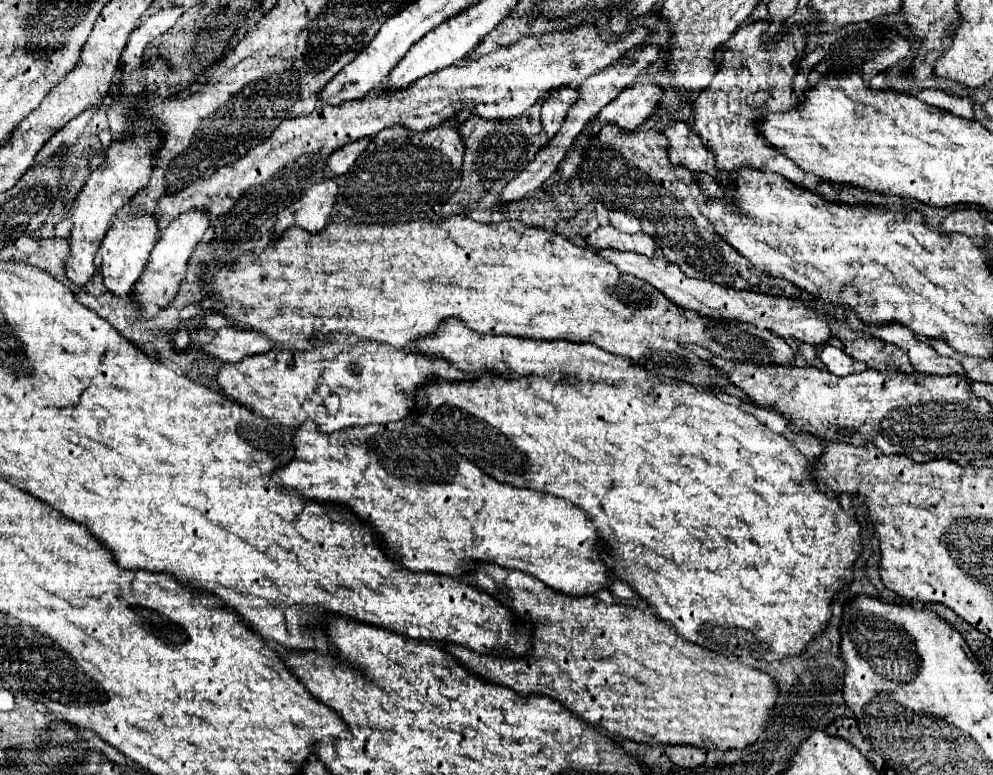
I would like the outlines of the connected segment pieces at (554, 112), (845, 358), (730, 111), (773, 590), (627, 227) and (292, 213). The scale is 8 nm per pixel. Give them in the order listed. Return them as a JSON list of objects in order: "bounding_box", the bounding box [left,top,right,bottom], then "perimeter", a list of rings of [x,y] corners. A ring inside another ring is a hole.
[{"bounding_box":[540,87,578,139],"perimeter":[[[566,87],[566,89],[552,91],[544,99],[540,121],[542,121],[542,129],[544,129],[548,139],[552,139],[560,131],[564,117],[568,113],[568,105],[572,105],[572,101],[576,101],[576,97],[578,97],[578,93],[572,91],[570,87]]]},{"bounding_box":[818,345,866,377],"perimeter":[[[818,345],[818,349],[820,349],[820,359],[826,365],[826,369],[838,377],[844,377],[850,373],[860,373],[866,369],[866,365],[862,361],[852,359],[850,355],[846,355],[844,351],[840,351],[836,347],[830,347],[830,345],[820,347]]]},{"bounding_box":[694,21,870,203],"perimeter":[[[756,21],[752,25],[740,27],[724,45],[720,45],[718,57],[718,73],[714,75],[708,89],[700,91],[694,101],[694,131],[702,139],[704,145],[716,155],[718,171],[738,171],[742,167],[754,167],[760,171],[780,173],[784,179],[794,185],[814,191],[826,201],[840,203],[856,203],[870,201],[866,191],[860,189],[840,189],[838,195],[830,195],[830,185],[826,181],[816,179],[812,173],[804,173],[792,159],[784,157],[774,145],[768,145],[756,125],[768,113],[786,113],[798,107],[798,95],[792,93],[792,79],[798,71],[798,61],[804,55],[804,31],[786,35],[782,39],[772,39],[768,43],[760,41],[760,35],[768,29],[766,21]]]},{"bounding_box":[414,320,862,661],"perimeter":[[[458,320],[444,321],[440,325],[440,331],[434,337],[422,337],[422,341],[414,343],[414,349],[428,355],[440,355],[452,361],[456,369],[464,369],[470,373],[480,373],[480,369],[488,369],[488,373],[482,375],[480,381],[478,379],[466,381],[466,383],[440,381],[422,389],[416,397],[416,403],[420,407],[418,407],[418,413],[414,415],[420,421],[420,425],[432,429],[460,455],[468,457],[468,461],[476,461],[478,467],[490,477],[516,487],[528,487],[532,491],[542,491],[542,493],[568,499],[580,509],[584,509],[588,517],[592,517],[592,521],[596,523],[598,535],[600,539],[604,539],[608,547],[606,563],[612,565],[612,573],[616,577],[622,577],[622,581],[626,581],[630,587],[634,587],[640,593],[640,597],[658,611],[658,617],[662,621],[672,623],[686,641],[706,647],[724,657],[752,655],[764,661],[782,661],[784,657],[800,655],[816,635],[824,633],[832,617],[832,601],[836,593],[844,589],[844,581],[852,583],[854,579],[852,565],[862,553],[862,537],[860,537],[862,529],[852,509],[848,511],[842,509],[838,499],[830,499],[818,487],[816,479],[812,477],[812,463],[784,435],[770,431],[754,415],[744,413],[738,405],[722,403],[712,393],[698,391],[686,381],[674,381],[674,383],[662,385],[654,375],[650,375],[646,369],[642,369],[628,357],[606,353],[596,345],[478,335],[468,327],[464,327]],[[502,373],[512,375],[510,381],[506,381]],[[724,613],[736,613],[736,621],[724,621]]]},{"bounding_box":[610,211,642,233],"perimeter":[[[612,211],[612,213],[610,213],[610,221],[612,221],[612,225],[614,225],[616,229],[622,229],[622,231],[626,231],[626,233],[636,233],[636,231],[642,229],[640,219],[638,219],[636,215],[632,215],[632,213]]]},{"bounding_box":[272,179,336,241],"perimeter":[[[322,179],[320,183],[312,185],[300,201],[296,201],[278,215],[274,223],[272,241],[280,239],[282,233],[290,227],[320,233],[328,223],[334,203],[336,203],[336,179]]]}]

